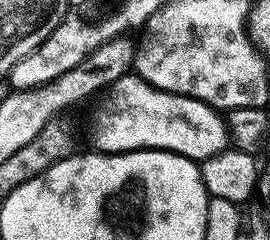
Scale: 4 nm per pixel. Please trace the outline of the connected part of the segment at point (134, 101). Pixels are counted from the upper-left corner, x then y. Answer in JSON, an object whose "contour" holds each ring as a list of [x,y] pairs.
{"contour":[[[129,72],[114,80],[99,95],[98,101],[100,103],[92,110],[91,149],[101,154],[125,154],[127,150],[168,150],[171,154],[181,154],[199,164],[229,149],[230,129],[221,111],[197,98],[156,90],[150,83],[137,78],[135,73]]]}

